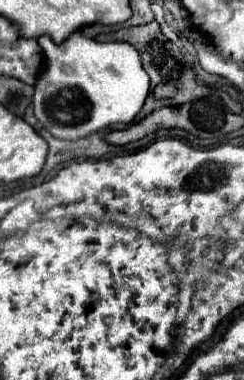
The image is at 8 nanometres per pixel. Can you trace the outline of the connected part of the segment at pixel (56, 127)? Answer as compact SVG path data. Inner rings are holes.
M74 31L64 43L52 43L50 37L38 37L44 49L48 69L34 85L34 115L46 131L60 139L80 139L114 123L132 123L148 95L148 75L142 69L140 55L130 43L98 43Z

